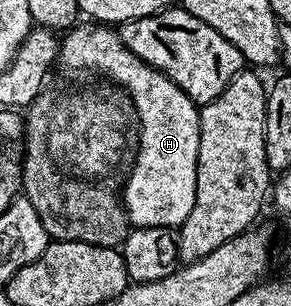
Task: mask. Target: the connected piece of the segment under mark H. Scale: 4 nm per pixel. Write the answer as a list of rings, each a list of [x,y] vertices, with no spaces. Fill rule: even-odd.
[[[107,24],[76,25],[62,35],[58,65],[75,74],[104,74],[108,83],[126,91],[139,114],[139,149],[121,191],[121,201],[132,227],[178,228],[193,212],[199,167],[200,107],[159,70],[141,60]]]

